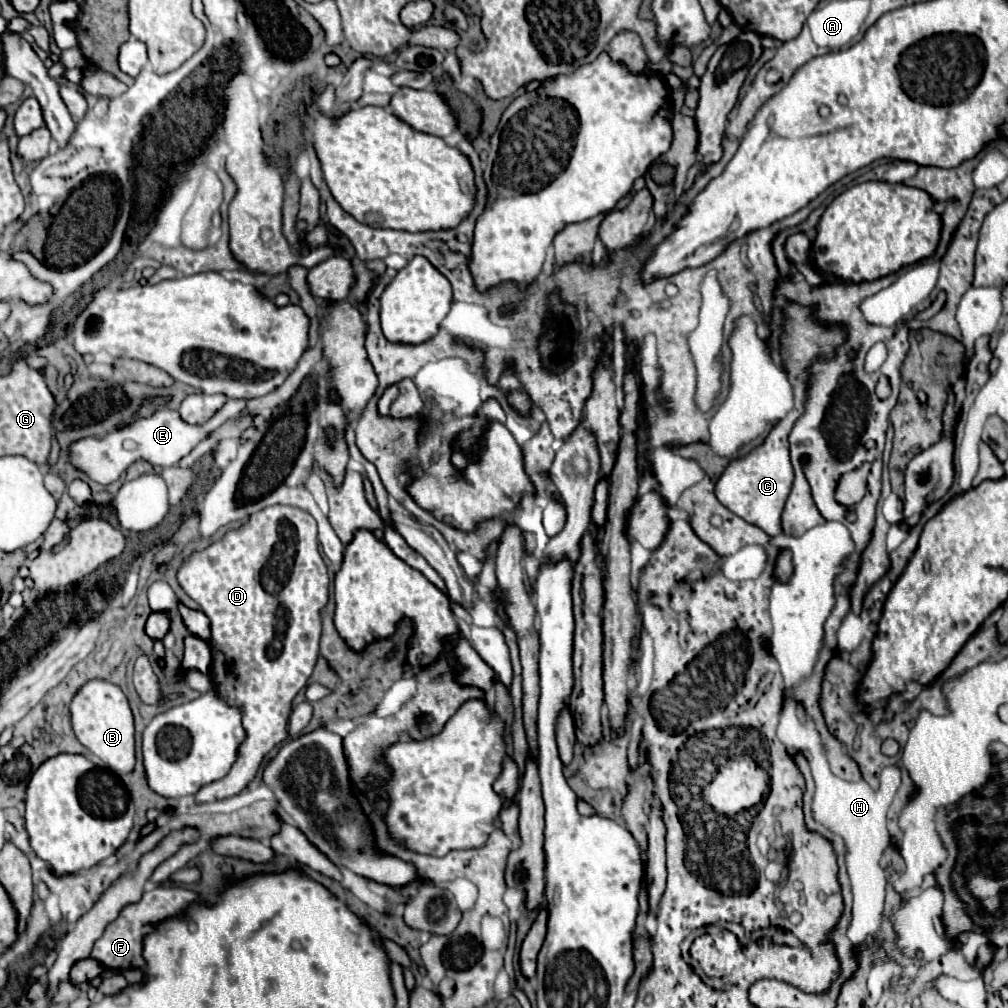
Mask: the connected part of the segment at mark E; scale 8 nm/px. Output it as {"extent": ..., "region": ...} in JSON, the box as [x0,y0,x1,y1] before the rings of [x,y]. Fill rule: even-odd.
{"extent":[68,400,246,486],"region":[[[230,400],[224,404],[224,408],[216,416],[212,416],[208,422],[204,422],[200,426],[192,426],[192,424],[184,422],[180,418],[178,410],[158,408],[150,416],[134,420],[128,426],[116,428],[116,430],[104,434],[102,438],[84,436],[84,438],[74,440],[68,446],[68,460],[78,472],[84,472],[90,480],[94,480],[102,486],[116,482],[138,460],[146,460],[158,468],[170,468],[170,466],[176,466],[184,456],[188,456],[196,448],[196,444],[202,442],[208,434],[212,434],[218,426],[222,426],[232,416],[238,416],[238,412],[242,412],[244,406],[246,406],[244,400]]]}

